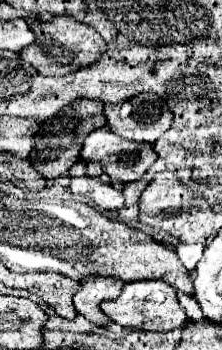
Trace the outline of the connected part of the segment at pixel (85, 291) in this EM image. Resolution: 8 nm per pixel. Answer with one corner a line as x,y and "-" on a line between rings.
87,274
79,280
79,290
73,296
73,304
79,314
95,324
105,324
107,316
99,310
103,298
117,298
119,290
123,288
121,278
109,278
99,274

